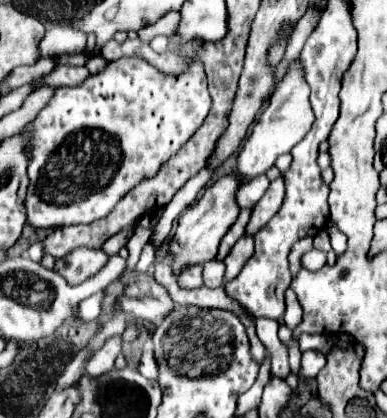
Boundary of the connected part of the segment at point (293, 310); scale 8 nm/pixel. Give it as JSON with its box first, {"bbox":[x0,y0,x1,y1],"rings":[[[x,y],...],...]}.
{"bbox":[283,288,303,330],"rings":[[[291,288],[285,290],[285,302],[287,302],[287,310],[283,314],[283,322],[291,330],[295,330],[299,326],[299,322],[301,322],[301,312],[303,310],[301,310],[301,304],[299,304],[299,300],[297,300],[297,296],[295,296],[295,292]]]}

